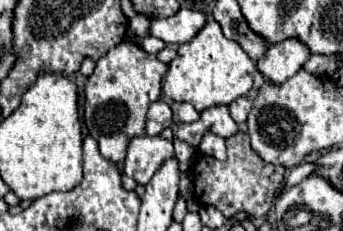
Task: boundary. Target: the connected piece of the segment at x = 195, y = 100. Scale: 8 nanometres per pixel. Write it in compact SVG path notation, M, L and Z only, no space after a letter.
M209 16L195 38L181 44L177 58L169 62L163 92L175 102L189 102L197 112L203 112L209 106L231 104L235 98L245 96L251 90L255 70L255 62L247 56L247 52L235 40L225 38L217 20Z

